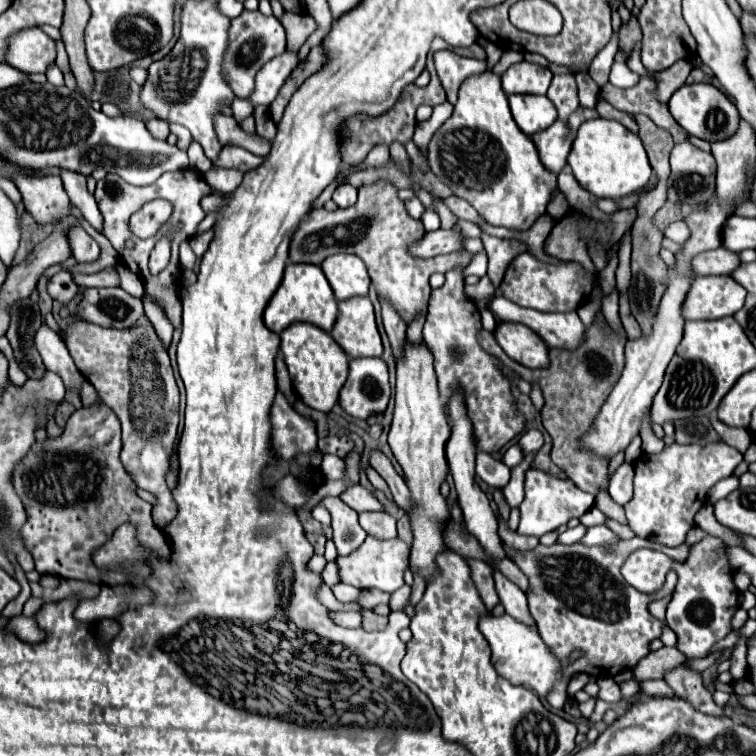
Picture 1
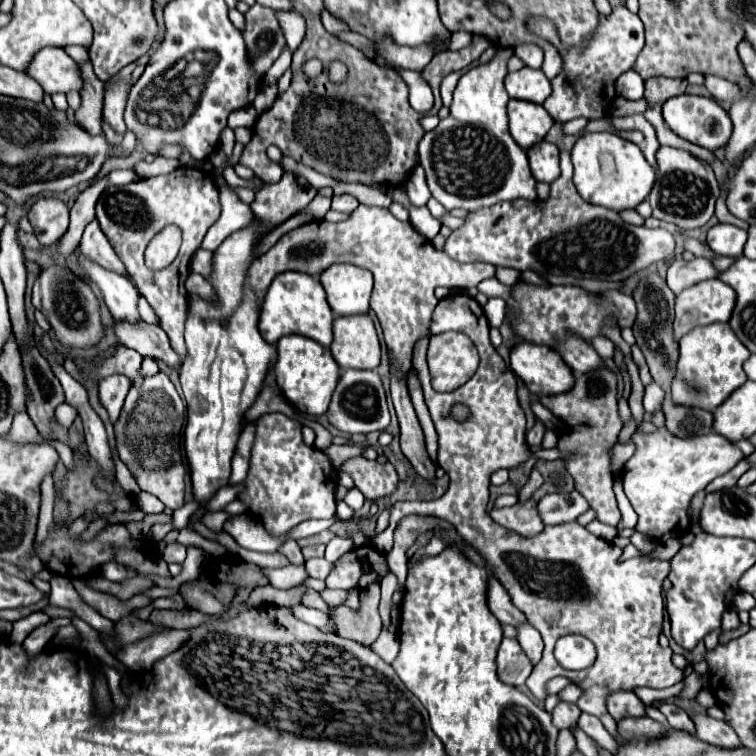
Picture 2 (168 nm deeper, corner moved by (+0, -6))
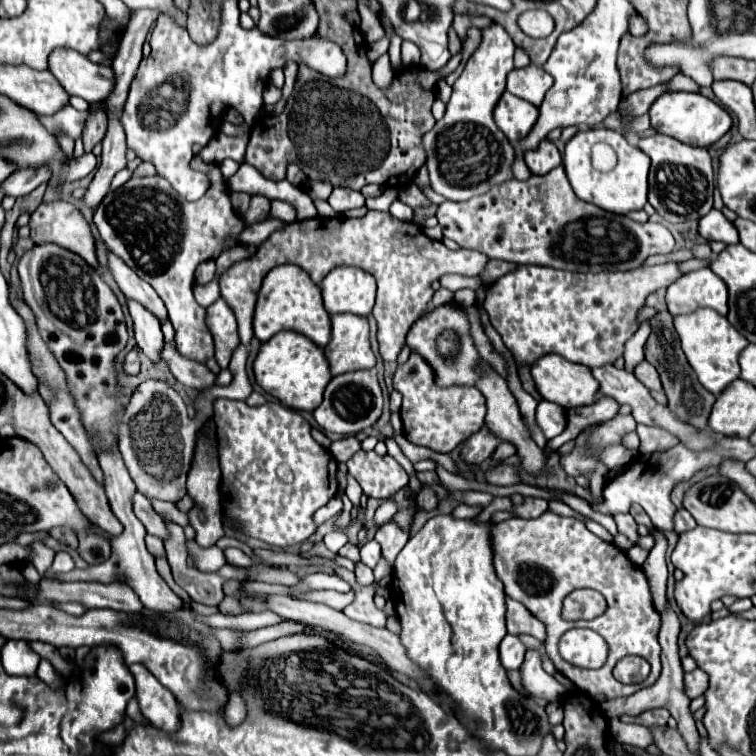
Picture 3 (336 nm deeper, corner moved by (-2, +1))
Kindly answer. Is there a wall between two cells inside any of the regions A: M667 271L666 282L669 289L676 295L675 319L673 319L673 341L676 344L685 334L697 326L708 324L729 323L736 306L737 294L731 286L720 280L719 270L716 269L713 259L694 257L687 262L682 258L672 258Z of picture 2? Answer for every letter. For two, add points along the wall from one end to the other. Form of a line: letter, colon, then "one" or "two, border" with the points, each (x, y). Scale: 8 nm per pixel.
A: two, border (718, 278), (713, 277), (698, 281), (682, 289), (676, 295)

